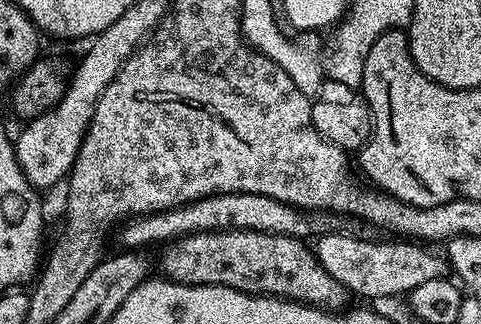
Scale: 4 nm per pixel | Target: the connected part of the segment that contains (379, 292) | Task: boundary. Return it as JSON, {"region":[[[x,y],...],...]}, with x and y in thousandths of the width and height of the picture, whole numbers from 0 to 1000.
{"region":[[[694,716],[688,728],[659,731],[649,778],[665,821],[694,861],[696,880],[721,889],[744,914],[794,926],[800,914],[836,914],[859,904],[881,870],[925,855],[931,821],[894,778],[867,765],[867,750],[784,753],[778,741],[744,741],[742,725]]]}

